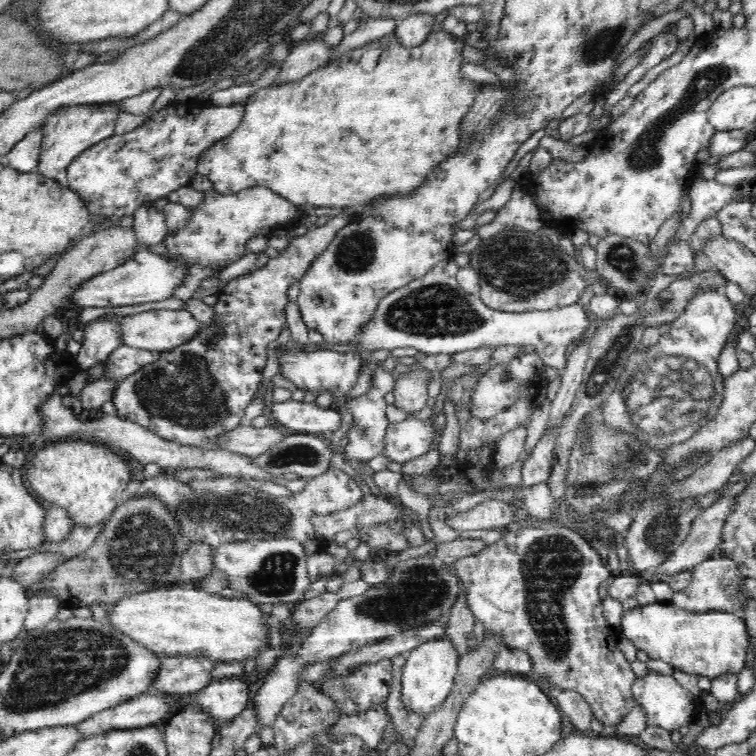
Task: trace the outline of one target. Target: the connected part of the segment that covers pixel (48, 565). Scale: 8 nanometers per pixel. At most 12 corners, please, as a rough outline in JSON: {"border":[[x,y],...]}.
{"border":[[36,551],[17,562],[10,577],[28,592],[68,555]]}

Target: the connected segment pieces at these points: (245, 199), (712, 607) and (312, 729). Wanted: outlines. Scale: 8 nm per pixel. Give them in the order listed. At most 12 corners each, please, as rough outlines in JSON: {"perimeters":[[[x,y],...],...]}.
{"perimeters":[[[264,185],[208,190],[170,258],[224,269],[259,230],[296,224],[294,204]],[[714,550],[671,602],[743,616],[746,577]],[[300,681],[274,720],[279,750],[337,722],[337,704]]]}

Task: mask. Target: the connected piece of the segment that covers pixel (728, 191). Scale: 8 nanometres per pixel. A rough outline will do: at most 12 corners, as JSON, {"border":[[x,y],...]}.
{"border":[[693,178],[690,216],[674,238],[691,240],[705,218],[738,198],[742,186]]}

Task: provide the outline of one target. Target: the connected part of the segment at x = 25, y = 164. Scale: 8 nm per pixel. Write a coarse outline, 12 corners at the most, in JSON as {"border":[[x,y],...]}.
{"border":[[43,130],[30,131],[5,154],[9,167],[37,170]]}

